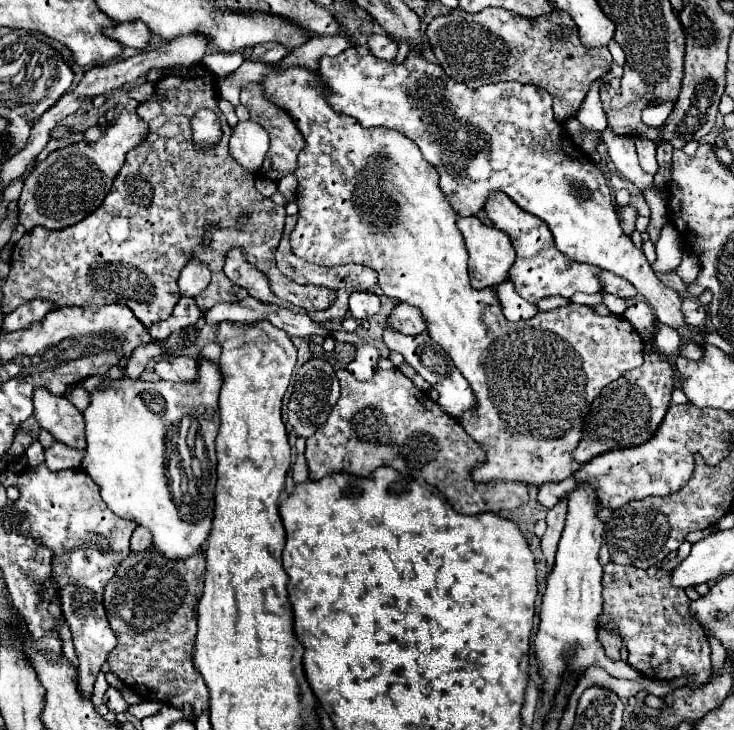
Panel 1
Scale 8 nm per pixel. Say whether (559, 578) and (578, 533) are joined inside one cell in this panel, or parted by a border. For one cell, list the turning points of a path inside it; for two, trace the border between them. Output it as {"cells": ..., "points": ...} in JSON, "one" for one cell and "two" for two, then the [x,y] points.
{"cells":"one","points":[[582,555]]}

